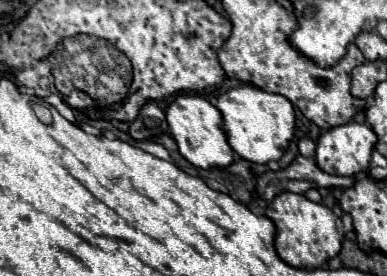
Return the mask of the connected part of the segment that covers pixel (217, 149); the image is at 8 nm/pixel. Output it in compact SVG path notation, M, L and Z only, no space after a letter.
M179 94L165 110L169 132L185 160L197 168L221 168L233 162L233 150L221 130L221 112L201 96Z

